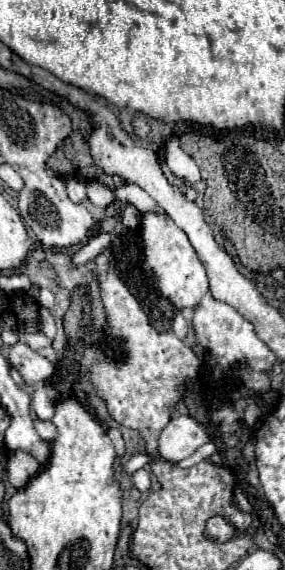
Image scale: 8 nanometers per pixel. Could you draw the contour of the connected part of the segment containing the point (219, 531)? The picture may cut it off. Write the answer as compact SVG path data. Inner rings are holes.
M213 517L207 523L207 535L213 537L213 539L217 539L217 541L225 541L225 539L235 537L237 531L235 531L235 527L229 521L225 521L221 517Z

